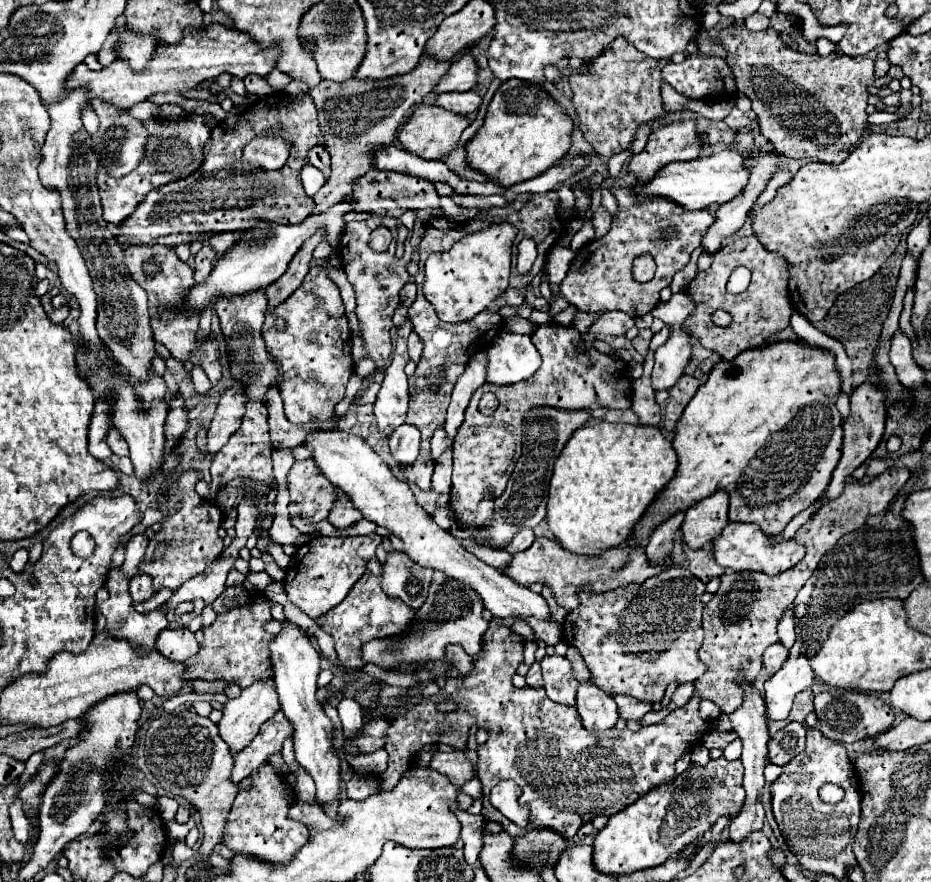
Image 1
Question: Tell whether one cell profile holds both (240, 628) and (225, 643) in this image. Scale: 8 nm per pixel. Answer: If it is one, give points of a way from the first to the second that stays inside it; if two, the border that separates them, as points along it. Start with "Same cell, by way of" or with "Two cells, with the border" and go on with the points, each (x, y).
Same cell, by way of (234, 636)

